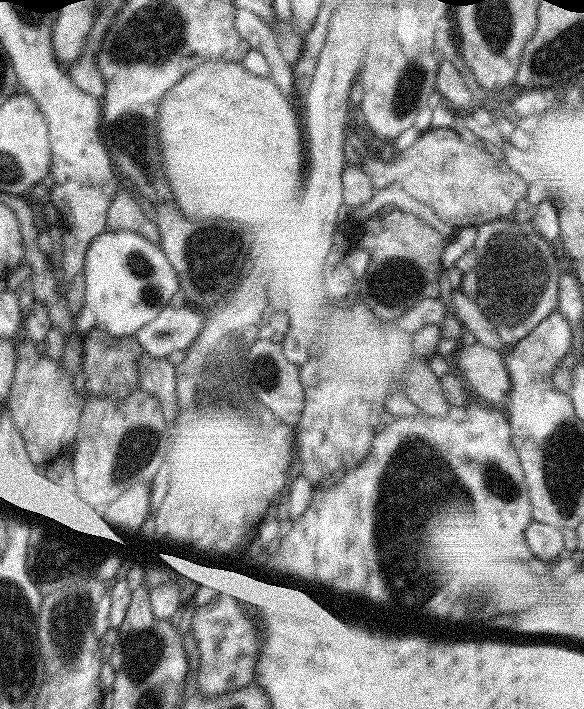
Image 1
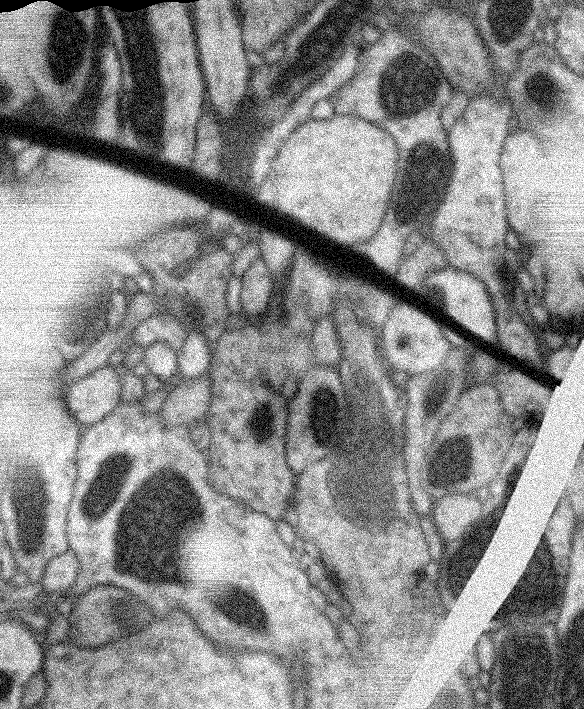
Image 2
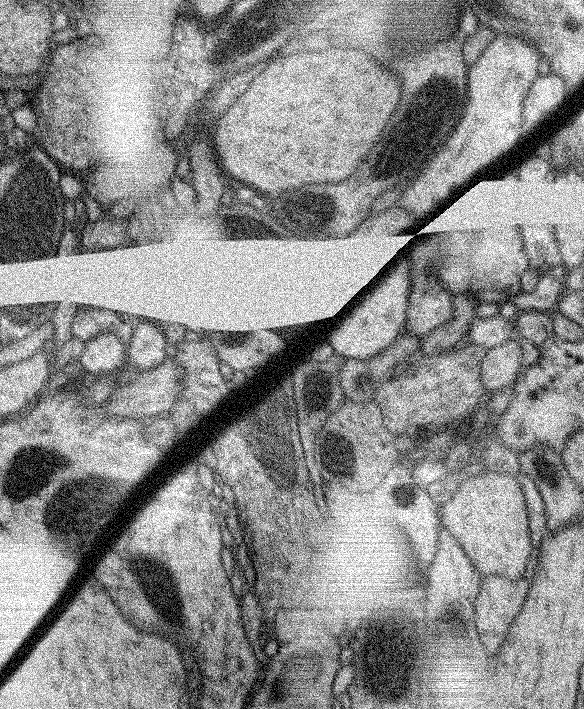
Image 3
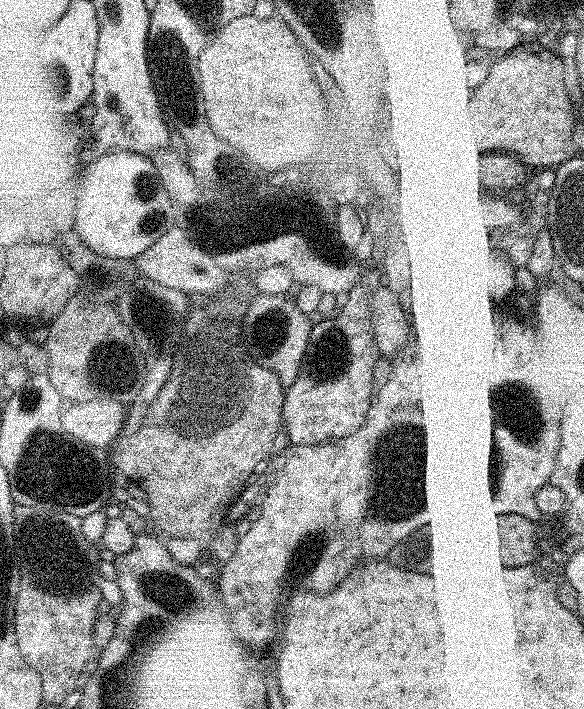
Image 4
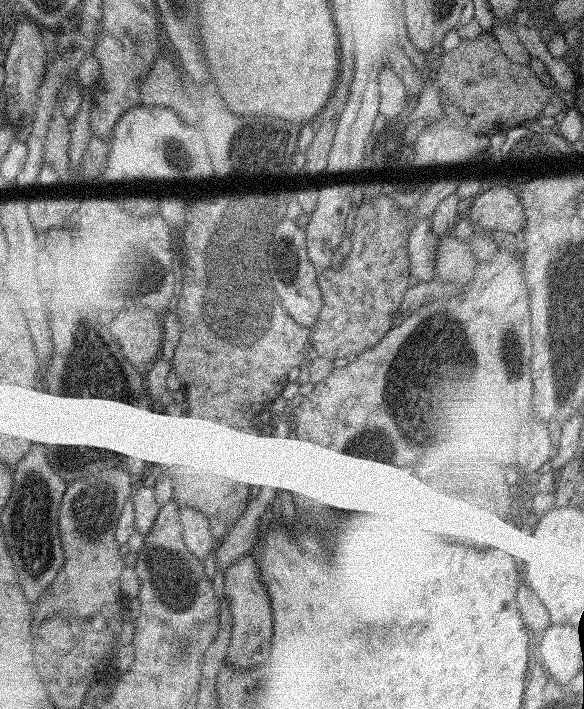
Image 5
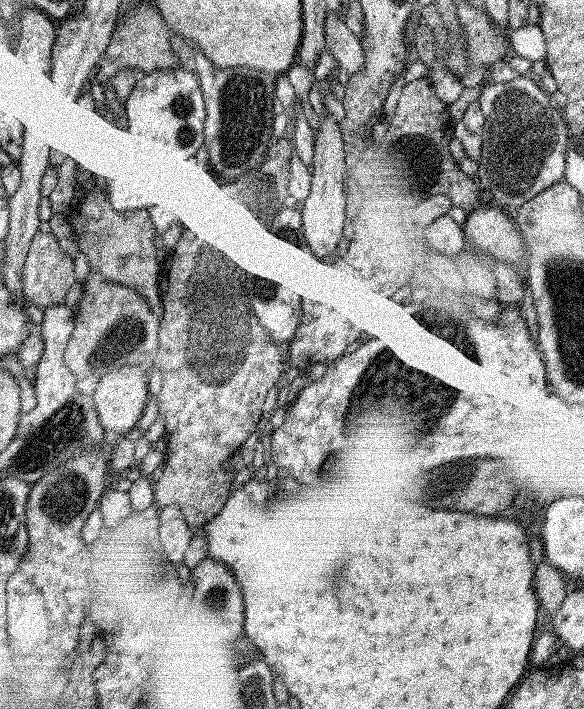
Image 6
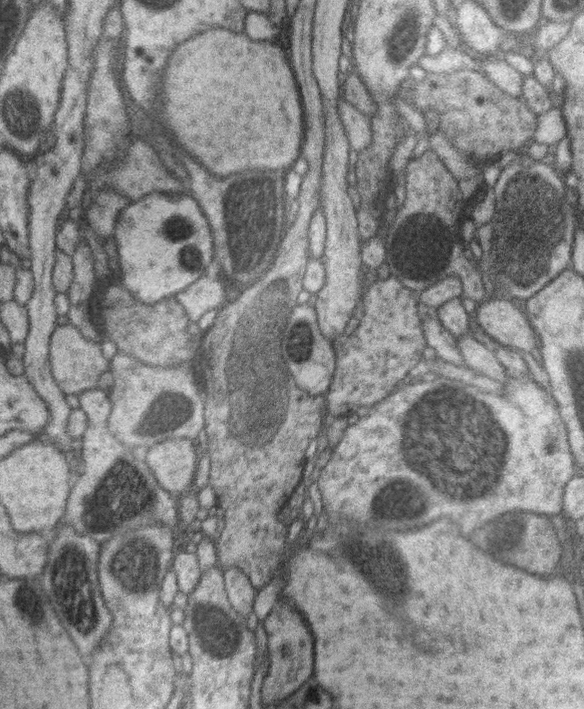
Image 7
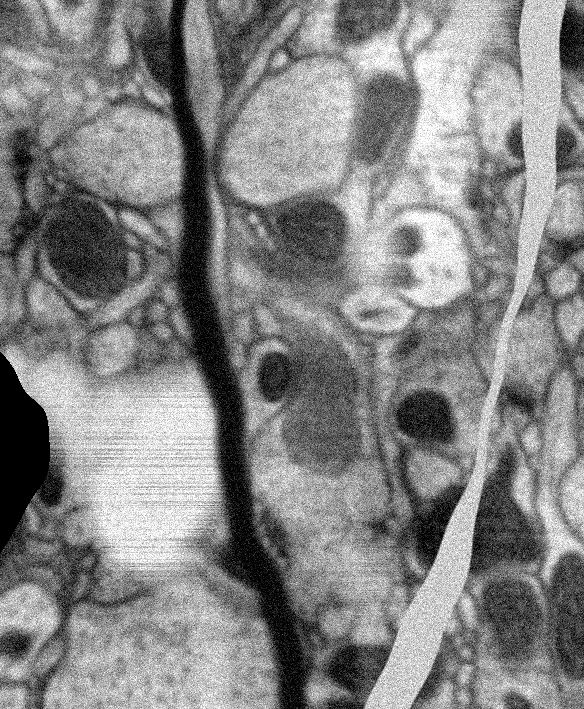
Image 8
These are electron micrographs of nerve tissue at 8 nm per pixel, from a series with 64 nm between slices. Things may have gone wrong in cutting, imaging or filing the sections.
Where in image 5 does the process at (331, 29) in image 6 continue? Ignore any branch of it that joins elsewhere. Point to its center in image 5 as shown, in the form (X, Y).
(393, 95)

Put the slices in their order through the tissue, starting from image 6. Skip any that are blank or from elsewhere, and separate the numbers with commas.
6, 7, 5, 1, 8, 2, 3, 4

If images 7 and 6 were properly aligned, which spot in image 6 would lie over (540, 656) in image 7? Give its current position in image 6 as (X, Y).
(478, 593)

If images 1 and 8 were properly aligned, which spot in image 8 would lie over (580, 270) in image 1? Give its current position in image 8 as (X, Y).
(9, 241)

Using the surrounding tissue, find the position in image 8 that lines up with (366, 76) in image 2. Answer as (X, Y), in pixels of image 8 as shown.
(319, 12)

